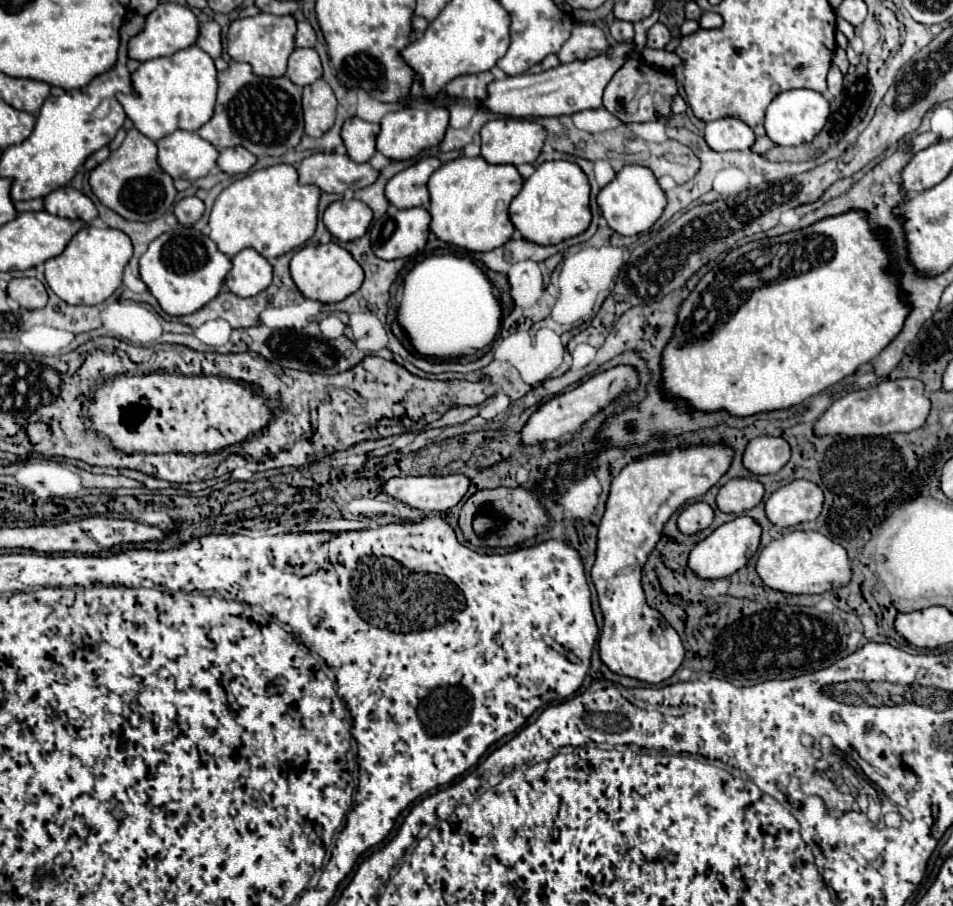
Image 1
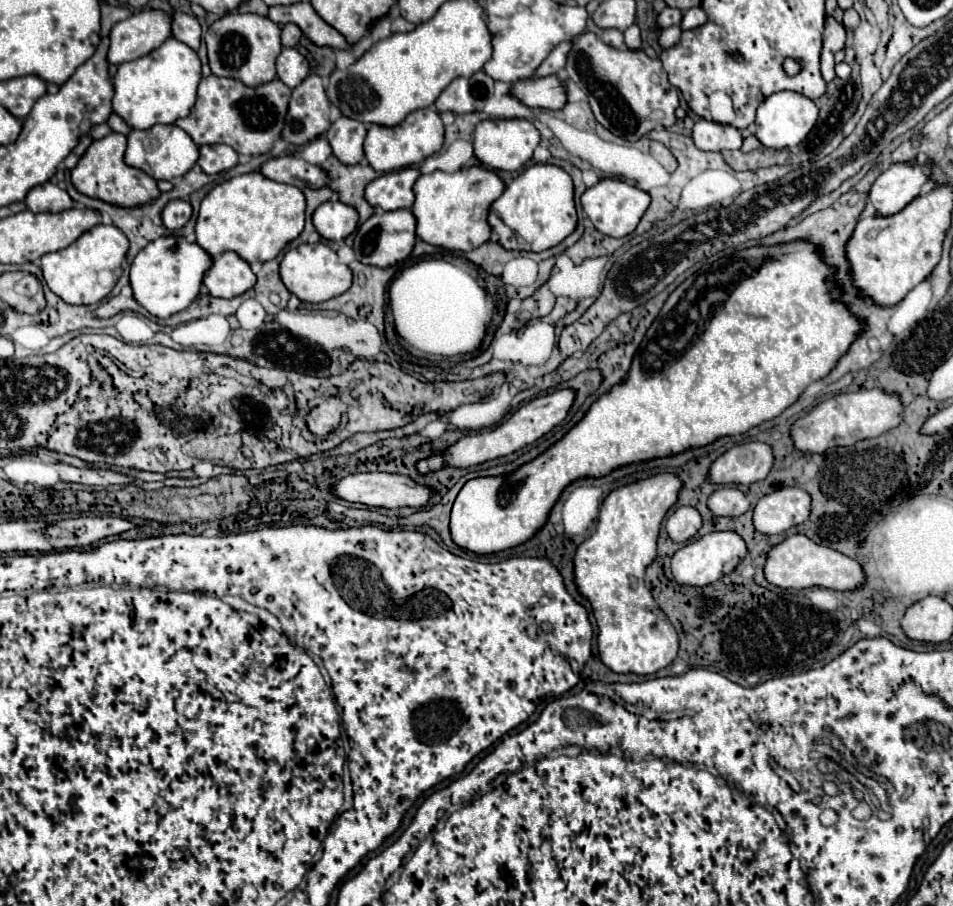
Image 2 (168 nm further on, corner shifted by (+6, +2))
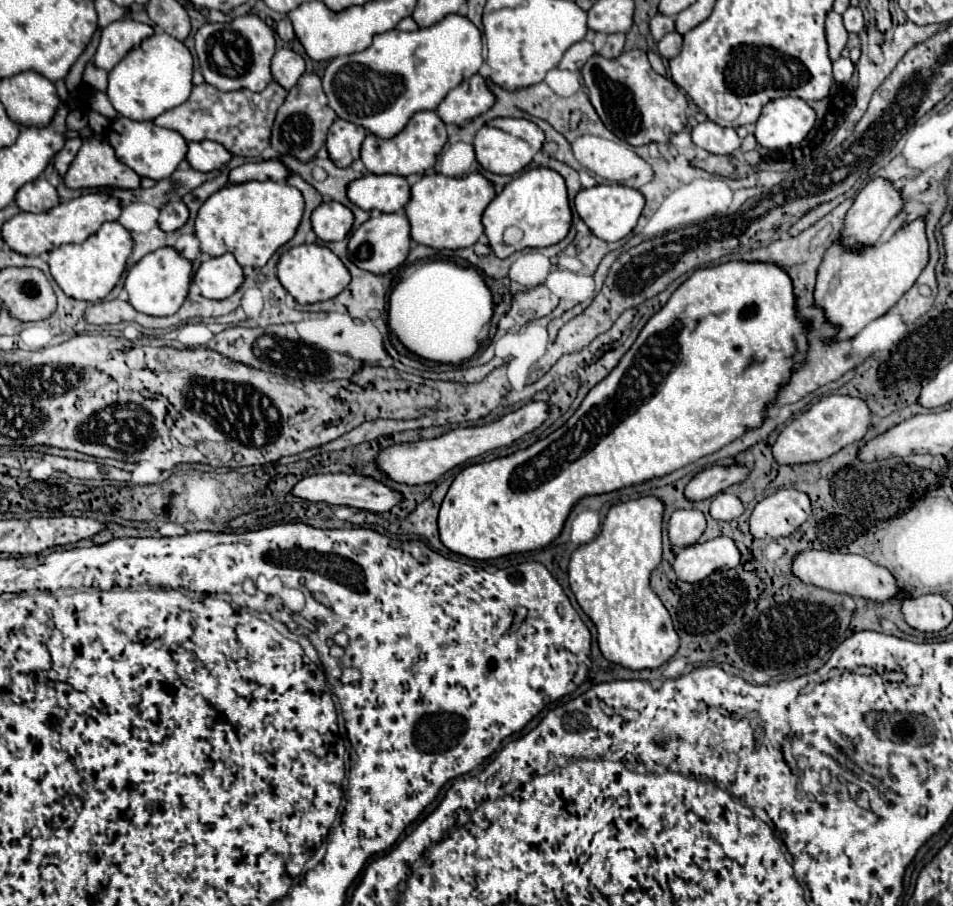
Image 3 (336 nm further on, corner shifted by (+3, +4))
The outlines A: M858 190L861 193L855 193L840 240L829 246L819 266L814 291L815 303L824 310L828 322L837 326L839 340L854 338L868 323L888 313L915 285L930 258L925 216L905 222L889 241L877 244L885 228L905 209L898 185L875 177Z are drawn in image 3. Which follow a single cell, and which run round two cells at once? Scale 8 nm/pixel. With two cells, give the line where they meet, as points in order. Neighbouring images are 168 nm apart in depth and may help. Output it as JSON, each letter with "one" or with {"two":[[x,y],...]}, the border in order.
{"A":{"two":[[840,240],[845,247],[849,247],[852,250],[866,244],[876,244]]}}

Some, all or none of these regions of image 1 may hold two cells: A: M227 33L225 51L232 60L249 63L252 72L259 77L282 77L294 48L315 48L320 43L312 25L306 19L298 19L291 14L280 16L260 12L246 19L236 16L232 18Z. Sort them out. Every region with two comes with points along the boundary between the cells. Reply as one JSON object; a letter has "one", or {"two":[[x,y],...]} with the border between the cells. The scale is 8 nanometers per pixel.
{"A":{"two":[[298,19],[294,35],[296,47]]}}

